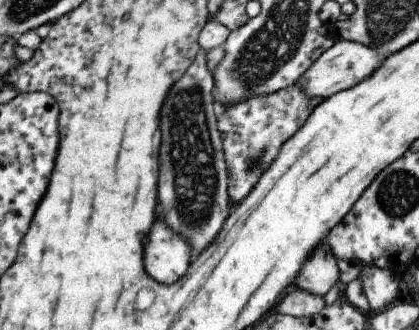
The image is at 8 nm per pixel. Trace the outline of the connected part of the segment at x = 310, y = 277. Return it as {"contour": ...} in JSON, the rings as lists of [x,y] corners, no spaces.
{"contour":[[[323,245],[309,257],[307,265],[303,265],[303,273],[299,273],[299,281],[295,281],[302,291],[311,293],[315,296],[325,298],[330,289],[340,281],[340,272],[338,269],[337,259],[329,252],[323,251]]]}

